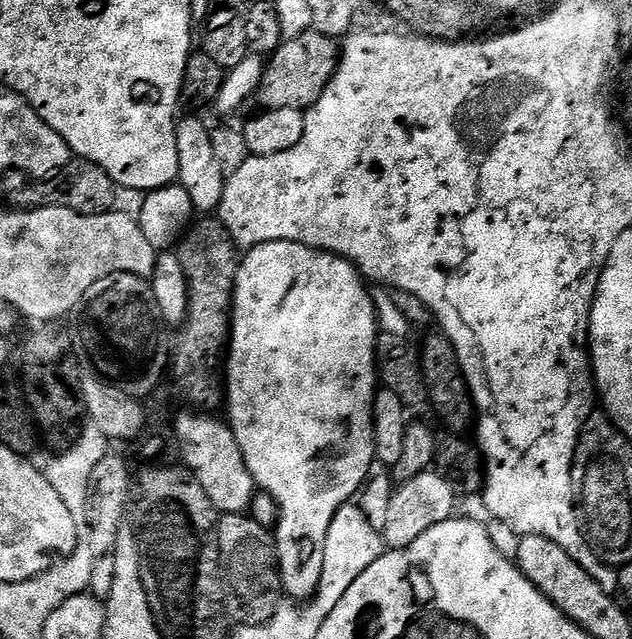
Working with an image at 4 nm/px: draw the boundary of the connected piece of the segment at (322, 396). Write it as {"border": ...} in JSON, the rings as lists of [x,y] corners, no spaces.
{"border":[[[271,241],[247,250],[236,267],[236,289],[232,292],[232,316],[230,318],[230,340],[226,346],[226,410],[227,424],[242,451],[242,459],[250,471],[257,490],[269,493],[274,504],[280,508],[280,522],[274,528],[276,558],[280,564],[280,584],[289,598],[304,603],[316,593],[321,579],[322,559],[326,535],[334,515],[353,500],[360,484],[368,477],[376,461],[376,448],[372,442],[372,402],[378,392],[376,371],[376,339],[378,336],[377,316],[369,286],[360,276],[359,269],[346,257],[323,253],[320,249],[308,249],[293,241]]]}

